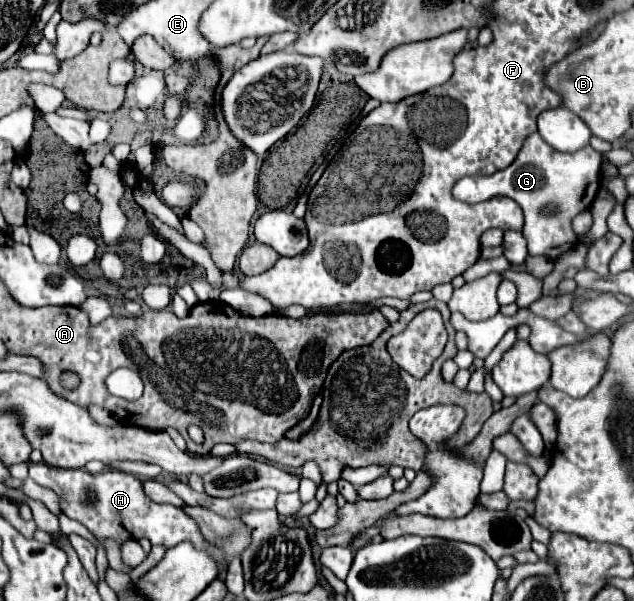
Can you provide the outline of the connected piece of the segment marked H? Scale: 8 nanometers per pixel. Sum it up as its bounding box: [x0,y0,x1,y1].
[26,461,226,579]

